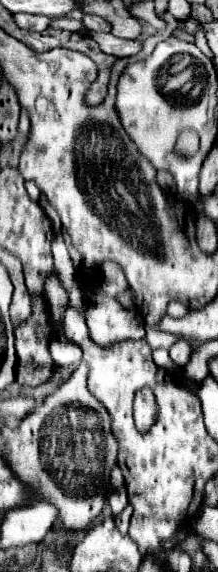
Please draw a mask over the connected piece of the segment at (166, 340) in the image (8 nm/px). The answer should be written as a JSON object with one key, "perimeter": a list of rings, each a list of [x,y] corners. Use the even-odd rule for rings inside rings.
{"perimeter":[[[145,328],[147,330],[147,344],[157,350],[157,348],[171,348],[177,340],[181,340],[183,336],[181,334],[167,334],[167,332],[161,332],[157,328]]]}

